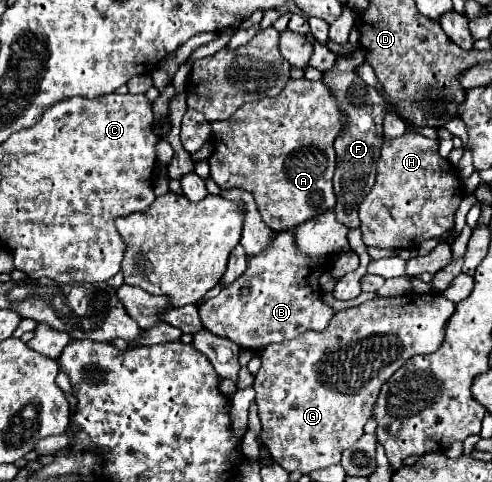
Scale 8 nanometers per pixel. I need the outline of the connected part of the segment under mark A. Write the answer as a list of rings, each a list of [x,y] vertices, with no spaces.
[[[289,80],[275,98],[241,106],[231,118],[213,122],[215,150],[207,158],[219,188],[243,188],[253,194],[263,222],[283,232],[333,208],[335,134],[341,130],[337,100],[321,80]]]

